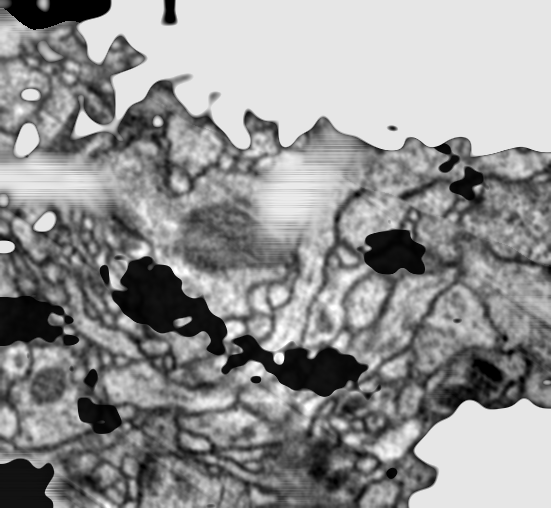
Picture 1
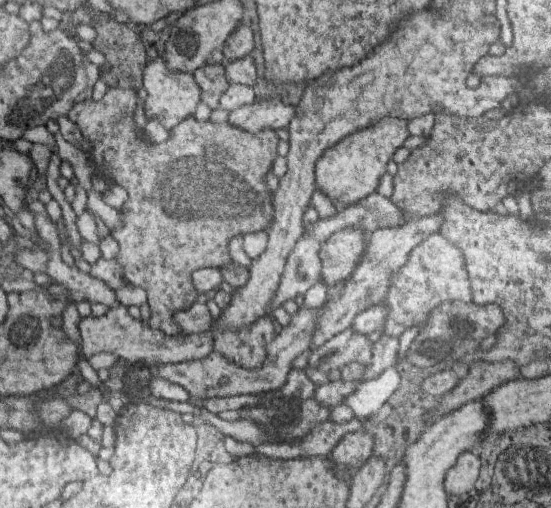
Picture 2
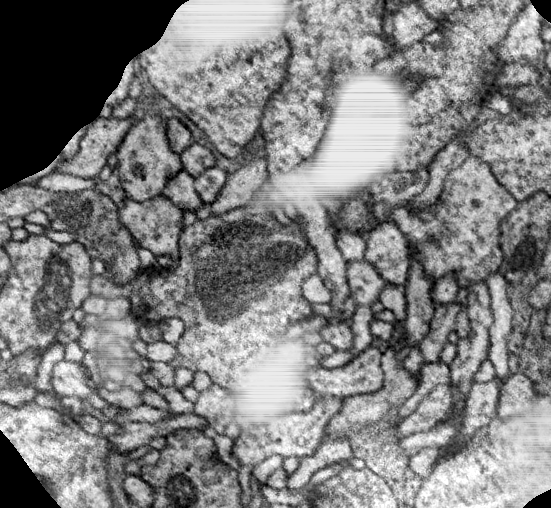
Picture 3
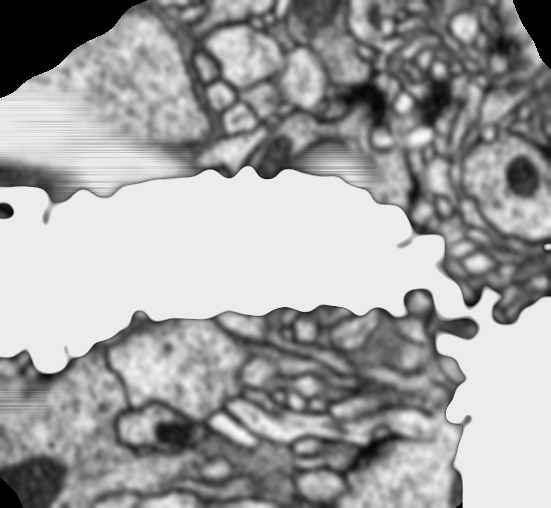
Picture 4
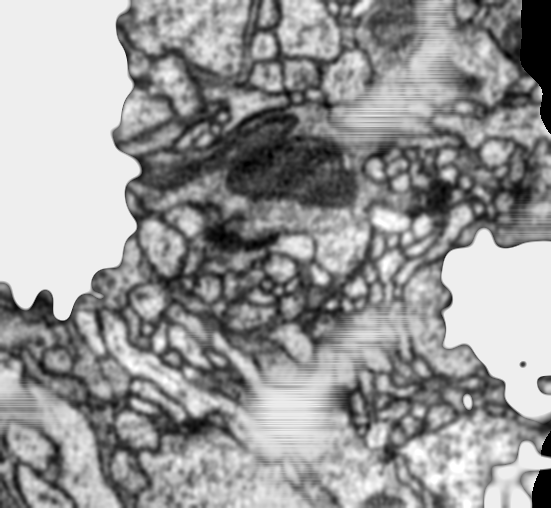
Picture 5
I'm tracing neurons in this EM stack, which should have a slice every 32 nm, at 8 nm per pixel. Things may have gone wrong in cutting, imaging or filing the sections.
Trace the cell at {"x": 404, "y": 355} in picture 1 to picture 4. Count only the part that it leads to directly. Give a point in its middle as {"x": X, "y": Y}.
{"x": 255, "y": 373}

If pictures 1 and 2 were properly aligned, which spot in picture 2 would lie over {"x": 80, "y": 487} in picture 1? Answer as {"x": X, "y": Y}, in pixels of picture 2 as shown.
{"x": 55, "y": 434}

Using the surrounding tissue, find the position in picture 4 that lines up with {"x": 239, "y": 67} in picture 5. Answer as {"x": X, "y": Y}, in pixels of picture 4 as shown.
{"x": 211, "y": 126}

